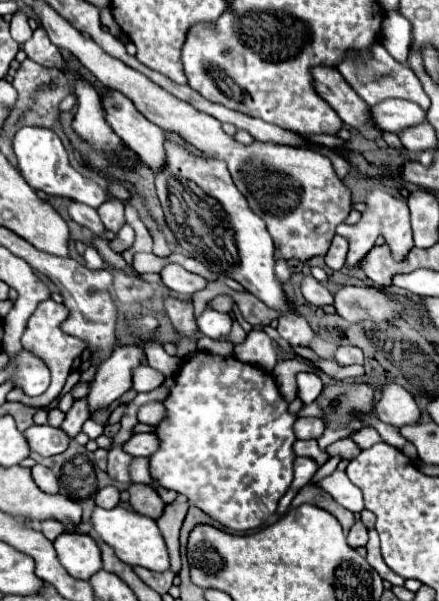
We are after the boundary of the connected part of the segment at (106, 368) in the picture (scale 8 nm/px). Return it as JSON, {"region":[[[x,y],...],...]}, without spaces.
{"region":[[[139,342],[117,346],[113,354],[99,364],[95,380],[91,382],[91,392],[87,396],[89,414],[109,408],[133,386],[133,368],[141,364],[143,346]]]}

